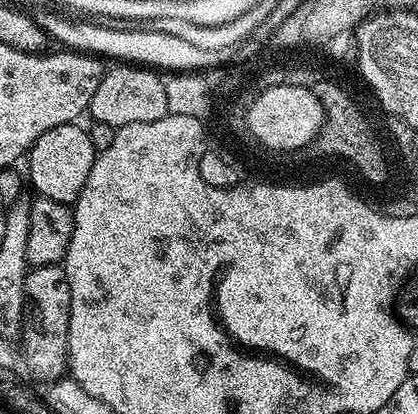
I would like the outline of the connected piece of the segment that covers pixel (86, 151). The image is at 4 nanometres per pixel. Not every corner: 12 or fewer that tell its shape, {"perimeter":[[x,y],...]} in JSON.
{"perimeter":[[80,124],[48,129],[29,150],[40,196],[76,202],[95,150]]}

